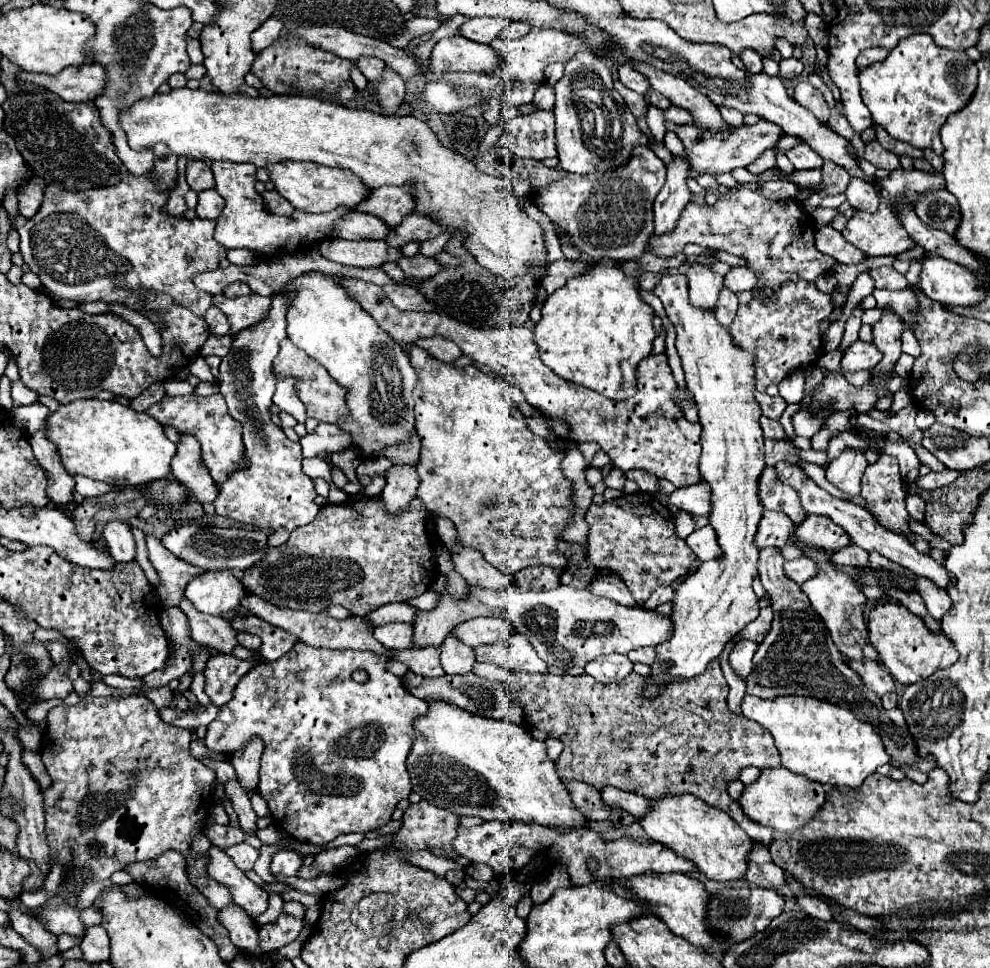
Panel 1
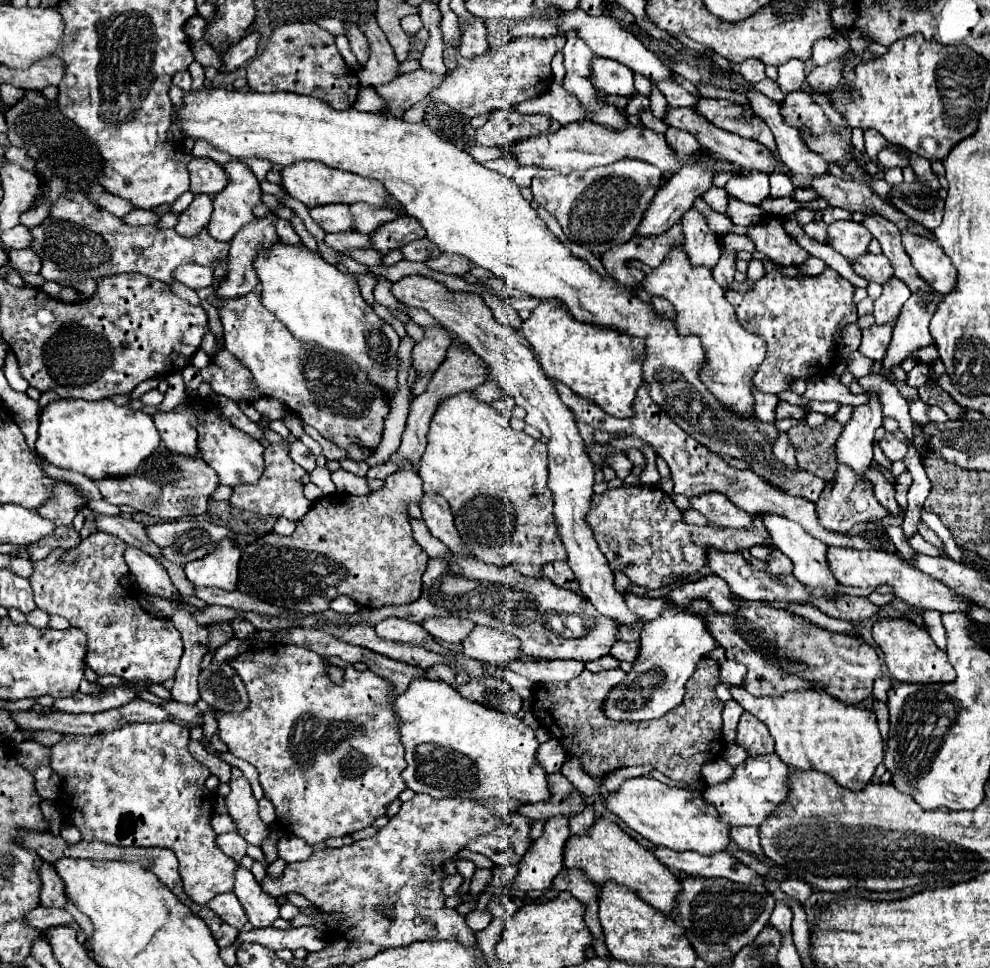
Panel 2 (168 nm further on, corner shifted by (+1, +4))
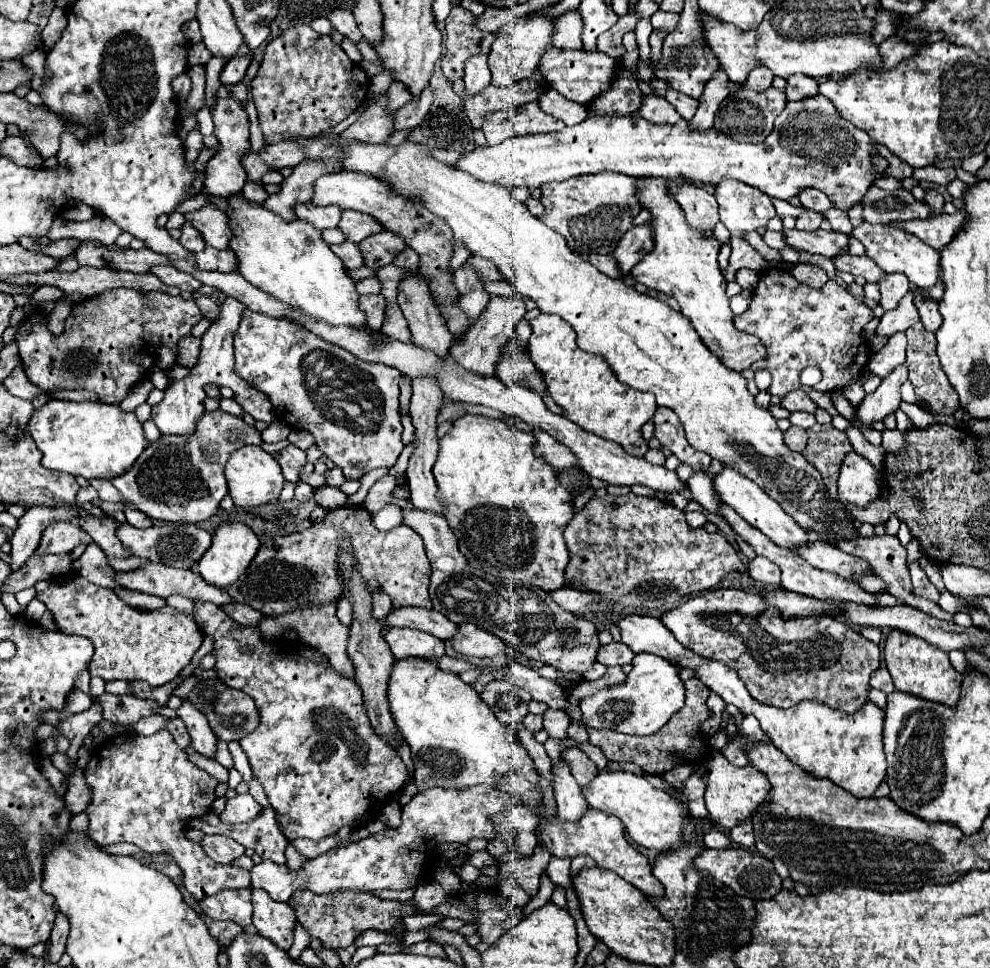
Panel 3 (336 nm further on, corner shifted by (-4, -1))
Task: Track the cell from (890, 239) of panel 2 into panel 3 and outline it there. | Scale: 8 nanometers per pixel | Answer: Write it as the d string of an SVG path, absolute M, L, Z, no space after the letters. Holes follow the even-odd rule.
M917 297L915 303L917 303L919 315L921 315L921 323L925 325L925 329L935 333L941 327L941 313L937 309L937 303L935 301L927 301L925 297Z

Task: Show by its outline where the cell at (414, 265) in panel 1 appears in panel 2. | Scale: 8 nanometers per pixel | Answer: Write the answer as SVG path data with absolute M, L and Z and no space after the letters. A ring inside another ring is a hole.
M440 254L436 260L428 260L426 262L428 268L432 270L438 270L438 272L444 272L444 274L466 274L472 266L470 260L466 260L464 256L456 256L456 254Z

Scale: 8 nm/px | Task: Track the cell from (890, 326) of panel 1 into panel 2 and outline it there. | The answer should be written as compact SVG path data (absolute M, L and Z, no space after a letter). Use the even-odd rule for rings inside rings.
M890 278L884 284L884 292L882 296L874 302L874 318L876 324L888 324L888 322L896 322L900 316L900 310L904 306L904 302L910 298L912 292L908 292L906 284L900 284L900 280Z

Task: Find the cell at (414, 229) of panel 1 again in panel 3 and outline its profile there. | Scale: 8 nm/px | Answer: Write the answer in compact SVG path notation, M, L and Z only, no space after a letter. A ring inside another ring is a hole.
M381 231L359 243L359 249L365 257L365 265L369 269L379 269L389 265L395 259L395 255L405 247L407 245L401 241L401 237L397 237L391 231Z

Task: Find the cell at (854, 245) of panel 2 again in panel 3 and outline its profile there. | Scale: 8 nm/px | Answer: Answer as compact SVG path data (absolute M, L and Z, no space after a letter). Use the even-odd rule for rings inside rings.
M783 229L781 235L787 247L795 251L805 251L811 255L823 255L823 257L839 255L849 241L849 235L837 233L837 231L823 231L823 229L817 229L813 233L805 233L799 229Z

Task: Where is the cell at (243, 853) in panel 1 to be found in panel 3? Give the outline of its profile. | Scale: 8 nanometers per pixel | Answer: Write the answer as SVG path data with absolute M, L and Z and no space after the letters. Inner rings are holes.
M205 835L205 839L201 839L201 847L217 863L231 863L245 853L243 845L223 835Z

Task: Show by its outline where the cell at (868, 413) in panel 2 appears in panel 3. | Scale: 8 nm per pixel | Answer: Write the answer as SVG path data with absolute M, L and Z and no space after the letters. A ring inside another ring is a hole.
M897 365L893 369L893 373L889 373L881 385L877 387L875 393L869 395L869 399L865 399L861 403L861 407L857 409L859 417L863 423L871 425L873 421L881 421L885 415L895 413L899 403L901 403L901 395L899 395L899 387L901 383L907 381L907 365Z

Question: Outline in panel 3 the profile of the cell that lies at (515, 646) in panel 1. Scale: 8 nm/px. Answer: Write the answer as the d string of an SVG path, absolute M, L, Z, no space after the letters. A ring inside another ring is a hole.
M475 623L457 625L457 637L451 639L453 649L465 657L495 657L505 651L505 643L489 631L479 629Z

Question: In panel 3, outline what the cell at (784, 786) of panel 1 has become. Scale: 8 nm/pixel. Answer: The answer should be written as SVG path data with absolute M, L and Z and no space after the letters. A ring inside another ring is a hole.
M715 751L709 759L709 777L707 777L707 791L705 791L705 803L711 813L713 823L719 827L731 829L737 823L751 819L753 811L767 799L769 795L769 781L767 777L757 771L755 767L735 767L731 765L719 751Z

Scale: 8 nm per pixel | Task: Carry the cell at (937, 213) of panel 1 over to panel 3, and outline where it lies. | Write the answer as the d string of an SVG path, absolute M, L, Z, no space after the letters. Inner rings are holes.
M873 185L865 193L861 205L863 205L863 221L873 225L889 225L897 221L931 217L927 203L917 201L907 189L883 191Z

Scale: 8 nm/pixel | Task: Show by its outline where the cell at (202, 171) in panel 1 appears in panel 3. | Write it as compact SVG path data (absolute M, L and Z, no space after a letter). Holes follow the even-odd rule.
M231 97L227 99L217 99L215 107L213 107L213 123L215 126L214 135L219 141L221 147L217 151L215 157L211 157L211 161L207 163L207 173L205 173L205 189L211 195L219 195L219 197L229 197L235 193L241 193L245 181L247 181L247 173L241 165L241 157L249 151L249 119L245 109Z

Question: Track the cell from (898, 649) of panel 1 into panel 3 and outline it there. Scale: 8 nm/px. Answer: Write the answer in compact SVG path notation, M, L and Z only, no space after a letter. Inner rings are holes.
M891 631L885 643L885 663L893 677L893 685L897 691L903 693L915 693L921 699L943 703L943 705L955 705L961 691L961 673L953 669L949 663L949 657L945 651L929 645L927 641L913 637L905 631Z

